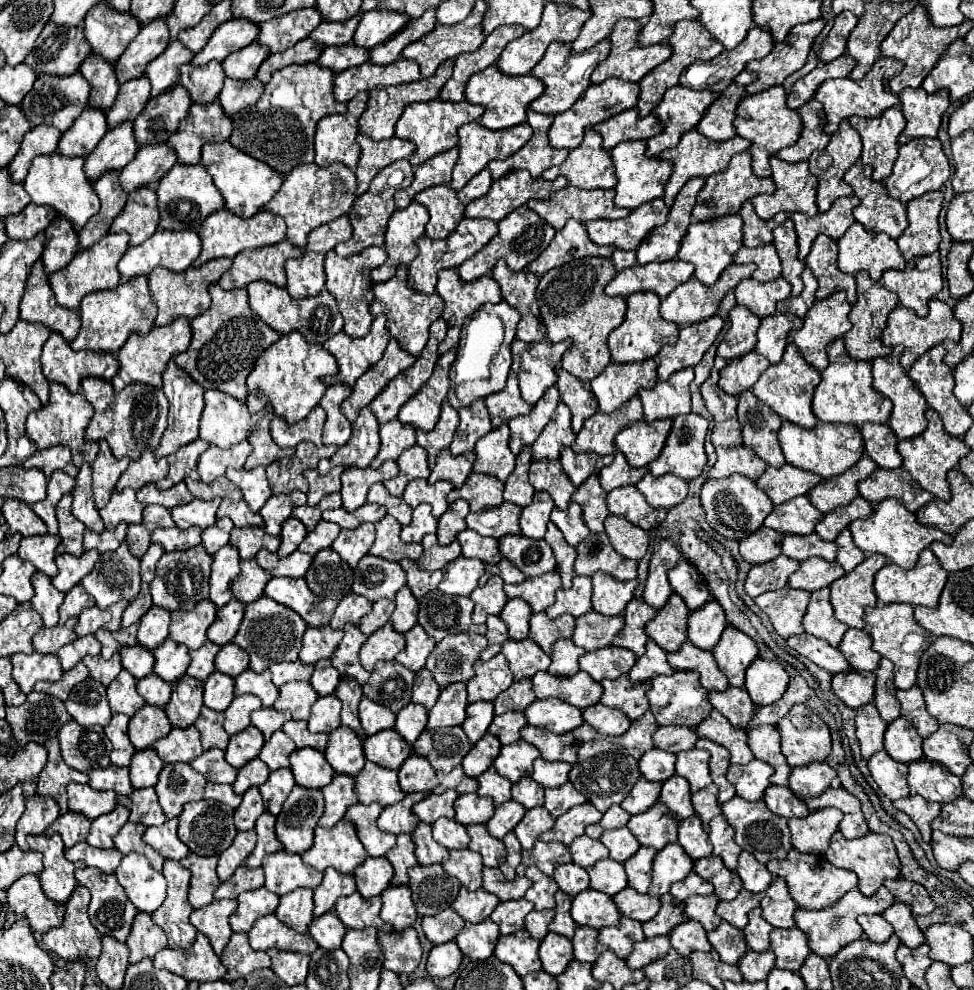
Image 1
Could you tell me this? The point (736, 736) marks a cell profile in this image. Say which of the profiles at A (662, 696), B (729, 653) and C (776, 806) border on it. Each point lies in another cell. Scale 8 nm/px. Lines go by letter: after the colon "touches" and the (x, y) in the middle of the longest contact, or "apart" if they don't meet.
A: touches (704, 719)
B: apart
C: apart

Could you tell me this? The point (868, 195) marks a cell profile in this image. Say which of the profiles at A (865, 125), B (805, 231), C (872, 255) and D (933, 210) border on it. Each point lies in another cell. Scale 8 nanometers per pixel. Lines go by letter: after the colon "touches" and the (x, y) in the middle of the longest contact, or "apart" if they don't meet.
A: touches (872, 171)
B: touches (855, 206)
C: touches (873, 230)
D: touches (907, 221)

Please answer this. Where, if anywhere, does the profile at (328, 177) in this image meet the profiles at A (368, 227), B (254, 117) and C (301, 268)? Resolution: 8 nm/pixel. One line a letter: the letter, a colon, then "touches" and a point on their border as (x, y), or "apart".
A: touches (351, 205)
B: touches (300, 164)
C: touches (321, 225)

